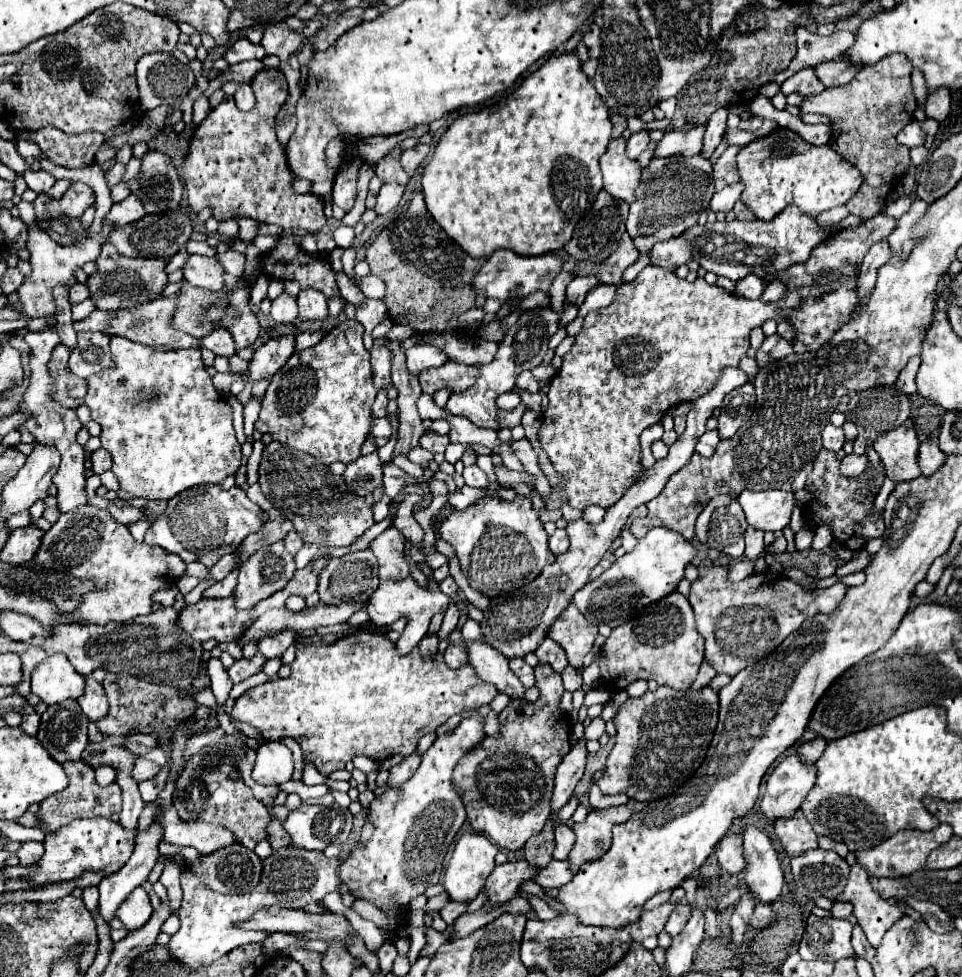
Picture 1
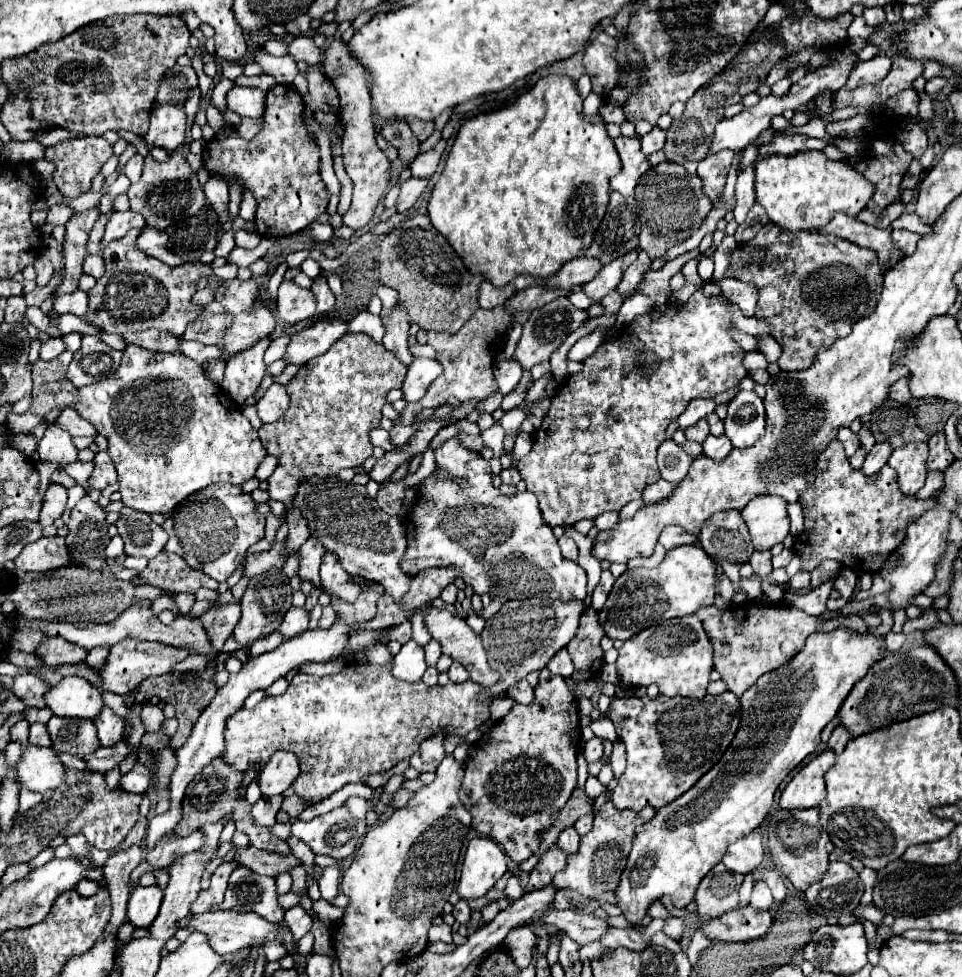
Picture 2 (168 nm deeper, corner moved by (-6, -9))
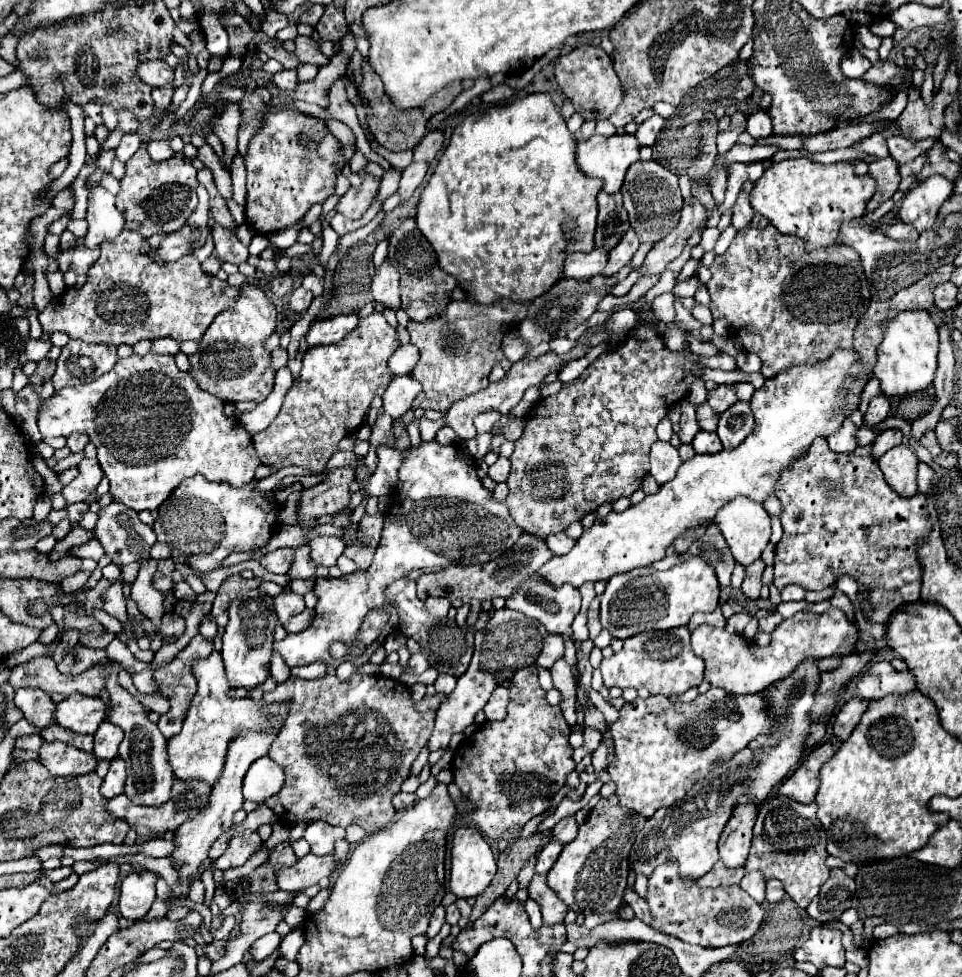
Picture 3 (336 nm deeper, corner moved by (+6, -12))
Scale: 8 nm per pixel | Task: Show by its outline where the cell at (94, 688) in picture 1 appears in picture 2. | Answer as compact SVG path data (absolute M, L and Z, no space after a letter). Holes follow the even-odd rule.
M103 708L103 712L93 720L99 732L101 746L113 746L123 740L123 730L125 730L125 720L119 718L113 710Z

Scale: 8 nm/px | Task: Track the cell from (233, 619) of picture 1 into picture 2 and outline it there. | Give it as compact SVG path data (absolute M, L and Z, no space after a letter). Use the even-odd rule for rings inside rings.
M121 640L119 644L115 644L105 660L105 666L101 670L93 668L95 674L99 674L101 678L101 686L107 692L113 694L121 694L125 696L127 692L131 692L135 688L135 684L139 684L141 680L149 678L149 676L159 676L159 674L167 674L171 672L171 666L175 662L181 662L183 658L187 658L187 650L181 648L171 648L171 646L163 646L163 644L155 644L155 642L147 642L147 640Z

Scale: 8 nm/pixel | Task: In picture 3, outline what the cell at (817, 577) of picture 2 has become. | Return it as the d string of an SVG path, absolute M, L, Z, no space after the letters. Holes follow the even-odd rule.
M787 585L783 591L781 591L781 601L803 601L807 595L807 591L799 585Z

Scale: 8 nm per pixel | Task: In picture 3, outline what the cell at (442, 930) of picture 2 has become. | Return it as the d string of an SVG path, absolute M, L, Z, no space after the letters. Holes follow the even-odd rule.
M445 923L443 927L441 927L441 931L435 935L435 937L431 937L429 939L429 943L427 943L427 951L425 951L425 957L429 959L429 957L435 957L435 955L439 955L439 947L441 947L441 941L445 939L445 937L449 937L449 925Z

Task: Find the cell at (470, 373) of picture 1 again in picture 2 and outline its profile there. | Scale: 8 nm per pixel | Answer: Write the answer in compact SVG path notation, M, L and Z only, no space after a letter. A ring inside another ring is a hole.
M497 306L491 310L477 308L471 316L471 320L457 332L457 334L447 334L447 332L427 332L427 342L435 348L437 356L435 360L443 366L443 374L433 380L429 386L427 394L423 400L415 403L408 403L404 408L399 420L394 425L410 426L416 421L416 415L423 408L437 408L437 404L445 404L447 398L457 398L459 402L463 400L483 400L497 392L497 382L493 378L493 348L505 340L507 326L511 324L513 316L505 306Z

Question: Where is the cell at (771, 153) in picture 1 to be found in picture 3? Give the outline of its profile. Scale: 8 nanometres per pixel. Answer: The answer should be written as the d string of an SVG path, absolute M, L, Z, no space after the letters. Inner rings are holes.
M799 157L799 159L775 163L769 169L765 169L765 173L753 185L751 207L755 213L765 215L765 219L773 227L777 227L781 233L799 237L805 243L805 249L813 251L813 249L819 249L825 245L833 245L837 239L837 233L839 233L839 225L843 221L861 217L865 213L865 205L873 197L873 193L875 193L875 181L869 175L857 177L853 173L853 165L849 165L849 163L823 165L809 157Z

